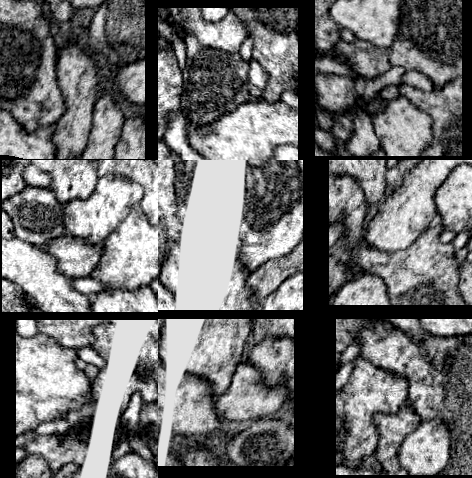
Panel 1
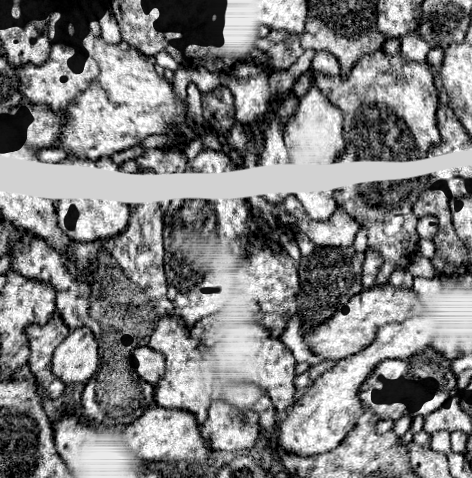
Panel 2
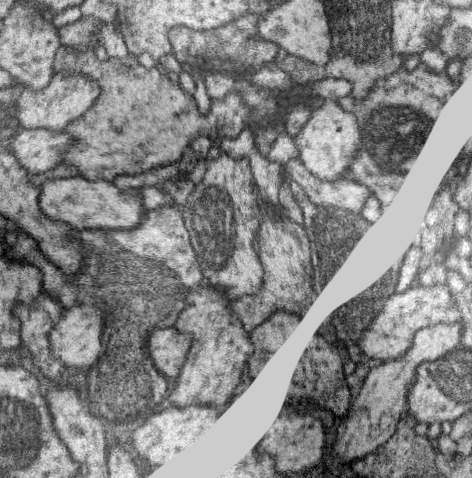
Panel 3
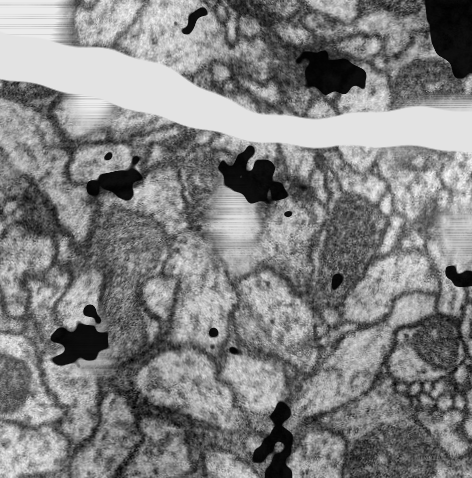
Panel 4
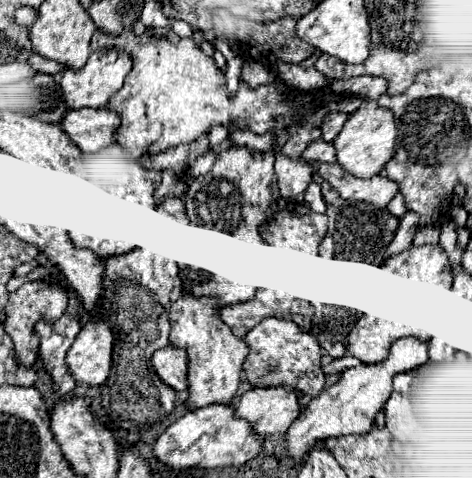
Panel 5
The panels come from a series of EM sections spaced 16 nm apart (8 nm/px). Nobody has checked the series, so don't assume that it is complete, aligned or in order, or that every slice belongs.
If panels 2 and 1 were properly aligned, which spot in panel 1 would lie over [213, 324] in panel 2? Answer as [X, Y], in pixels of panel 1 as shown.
[275, 270]

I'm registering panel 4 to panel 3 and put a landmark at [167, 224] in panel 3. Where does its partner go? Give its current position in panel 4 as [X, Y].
[162, 177]

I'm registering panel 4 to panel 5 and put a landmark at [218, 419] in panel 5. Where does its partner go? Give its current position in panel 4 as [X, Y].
[202, 368]

